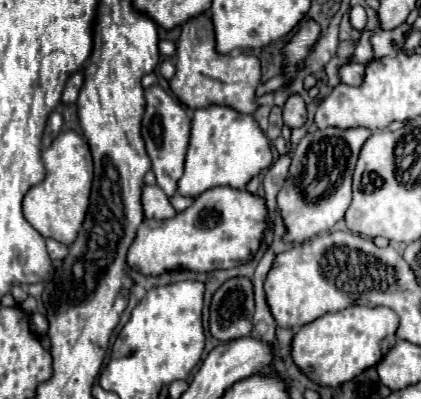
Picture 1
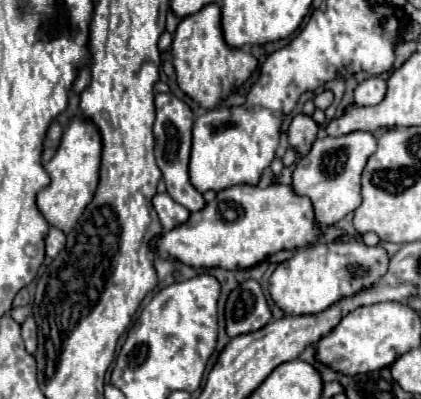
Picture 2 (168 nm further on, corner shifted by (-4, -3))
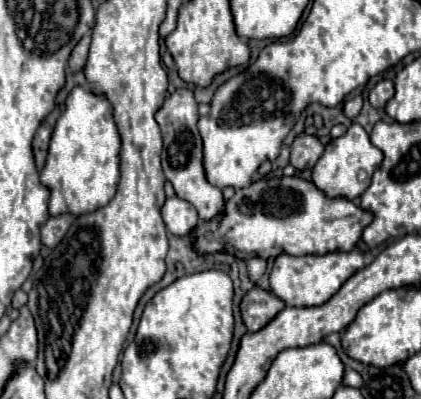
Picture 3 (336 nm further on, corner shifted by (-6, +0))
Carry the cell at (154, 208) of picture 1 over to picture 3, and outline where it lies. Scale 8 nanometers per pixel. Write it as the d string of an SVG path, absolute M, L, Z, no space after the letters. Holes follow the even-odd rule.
M178 196L166 198L162 206L162 218L164 218L168 232L176 236L186 236L198 224L198 214L194 206Z

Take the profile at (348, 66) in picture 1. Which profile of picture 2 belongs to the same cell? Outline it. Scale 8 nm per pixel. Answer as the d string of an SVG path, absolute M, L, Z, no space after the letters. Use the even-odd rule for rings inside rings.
M370 77L362 81L354 91L354 101L360 107L378 105L386 95L386 81L382 77Z

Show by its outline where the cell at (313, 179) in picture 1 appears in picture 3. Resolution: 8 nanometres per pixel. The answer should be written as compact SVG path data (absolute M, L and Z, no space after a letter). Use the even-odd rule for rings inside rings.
M352 124L344 136L328 142L324 154L312 166L312 182L328 198L354 200L354 198L362 196L362 192L370 186L372 172L380 162L382 162L382 152L378 152L378 148L374 148L366 130L360 124Z

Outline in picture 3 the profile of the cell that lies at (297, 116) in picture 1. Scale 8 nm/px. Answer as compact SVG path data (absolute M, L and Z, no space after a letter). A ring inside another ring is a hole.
M298 134L294 144L290 146L292 154L290 154L290 164L296 170L304 170L304 168L312 168L316 164L316 160L322 156L324 146L320 144L320 140L312 134Z

